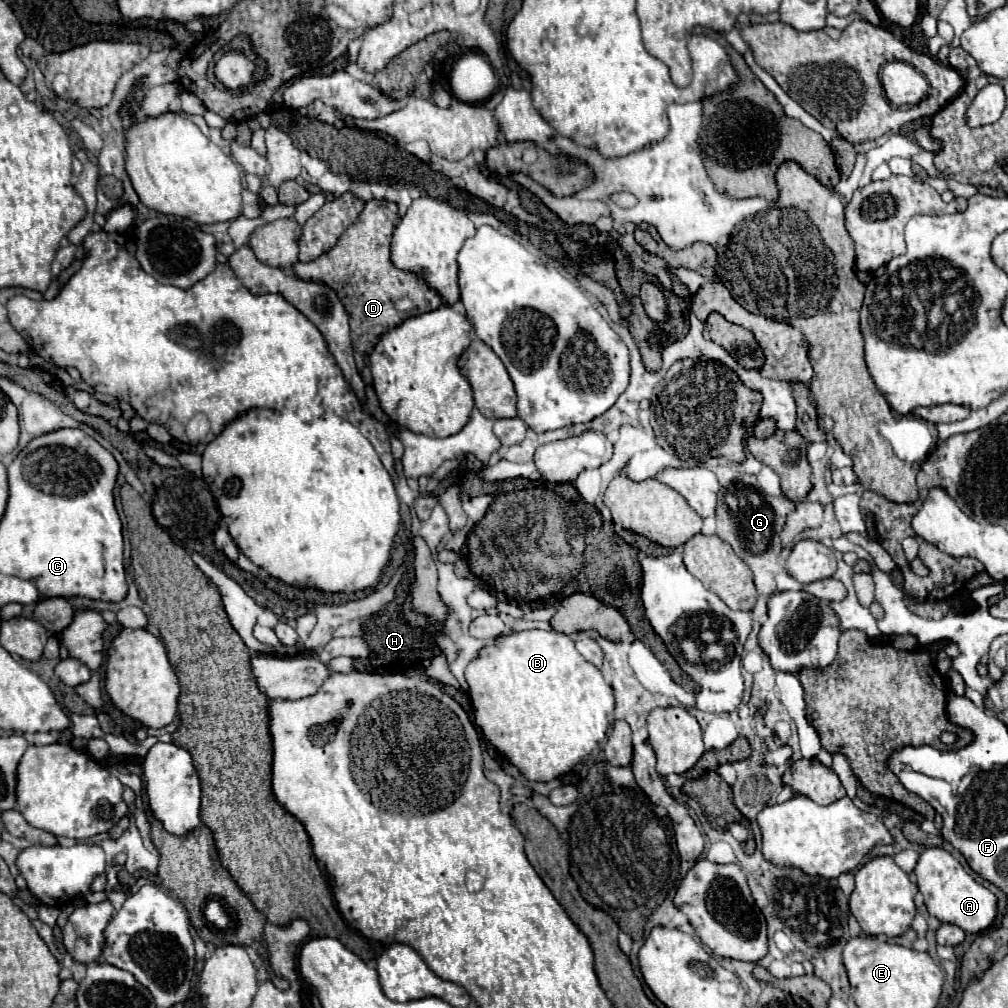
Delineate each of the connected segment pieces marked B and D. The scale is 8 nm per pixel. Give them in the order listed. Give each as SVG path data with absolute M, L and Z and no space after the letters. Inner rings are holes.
M530 629L500 635L492 645L480 649L478 657L468 663L464 675L474 705L476 725L482 729L484 737L530 781L552 781L568 773L606 737L610 725L608 715L612 715L616 705L614 689L604 681L600 669L576 651L572 637L566 633L554 629Z
M370 199L366 201L358 219L342 233L338 243L328 253L310 263L298 263L292 269L292 273L296 273L300 279L320 281L336 291L350 315L354 349L362 355L370 355L382 333L402 323L402 319L418 315L418 311L432 311L444 303L440 293L434 291L422 277L394 267L390 259L390 243L396 229L396 219L396 203Z

